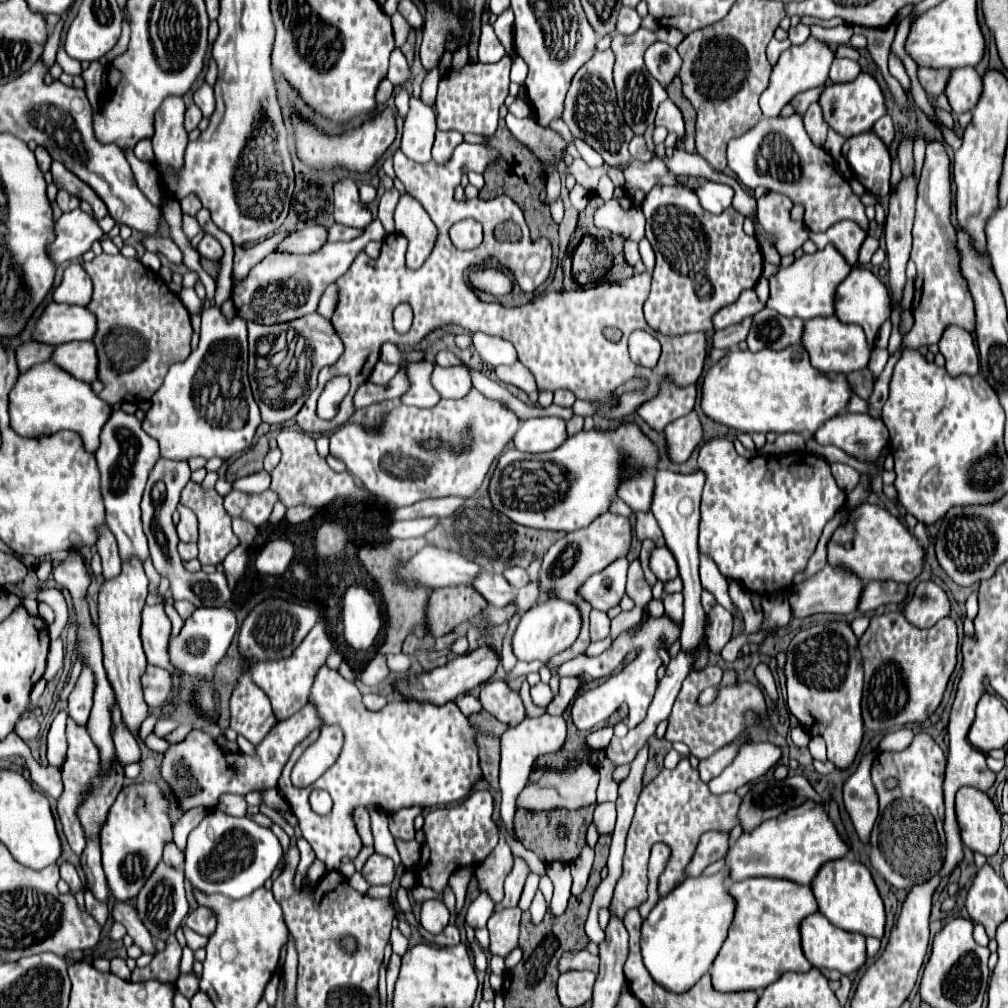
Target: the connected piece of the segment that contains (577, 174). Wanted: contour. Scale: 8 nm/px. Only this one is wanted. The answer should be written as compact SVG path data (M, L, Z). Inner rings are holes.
M576 158L572 165L565 167L565 171L563 171L563 177L574 175L577 184L582 185L586 189L590 189L590 192L594 192L601 177L606 175L612 168L623 172L625 167L611 167L610 165L604 164L597 168L591 168L583 159Z

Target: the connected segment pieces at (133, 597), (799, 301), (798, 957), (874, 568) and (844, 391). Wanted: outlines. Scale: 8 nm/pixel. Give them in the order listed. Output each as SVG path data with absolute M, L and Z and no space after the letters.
M137 557L121 563L121 573L117 577L105 579L99 587L99 635L103 641L103 665L107 677L115 689L115 697L119 699L119 709L123 719L133 735L137 735L139 725L147 717L147 703L143 701L139 679L147 665L145 653L139 637L139 613L145 605L149 579L143 571L143 563Z
M827 245L825 249L813 255L803 255L801 259L795 259L793 265L781 267L777 275L769 279L771 295L767 299L767 307L783 317L799 317L799 319L831 317L835 289L847 277L849 271L851 267L845 263L841 253L833 245Z
M759 877L731 883L729 893L735 897L735 915L729 935L709 971L715 991L763 991L787 971L811 969L799 947L799 921L807 913L817 911L815 897L807 885Z
M861 503L843 523L835 529L827 543L827 563L831 567L843 567L857 575L861 581L895 581L911 583L919 573L925 559L921 543L909 533L909 529L893 517L889 511Z
M801 345L783 351L761 349L757 353L735 349L705 371L701 409L711 421L743 433L793 431L811 435L823 421L845 411L851 395L845 375L833 375L831 379L815 369Z

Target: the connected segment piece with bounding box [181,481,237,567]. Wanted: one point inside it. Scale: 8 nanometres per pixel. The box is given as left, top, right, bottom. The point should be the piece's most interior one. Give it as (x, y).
(216, 540)

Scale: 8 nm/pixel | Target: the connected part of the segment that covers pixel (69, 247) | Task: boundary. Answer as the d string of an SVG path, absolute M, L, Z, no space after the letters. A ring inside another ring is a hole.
M81 209L63 213L55 221L53 231L55 239L47 245L47 255L55 265L79 259L91 249L93 241L99 241L103 237L97 221Z

